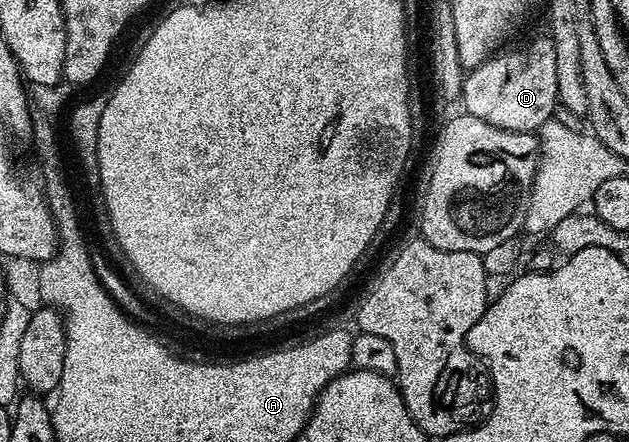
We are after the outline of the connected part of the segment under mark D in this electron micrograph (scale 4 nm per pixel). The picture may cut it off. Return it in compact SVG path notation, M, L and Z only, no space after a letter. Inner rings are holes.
M542 36L531 46L505 50L495 53L465 75L460 102L466 105L463 106L465 113L501 130L521 134L538 132L546 121L553 119L554 107L559 105L554 46L549 37Z

